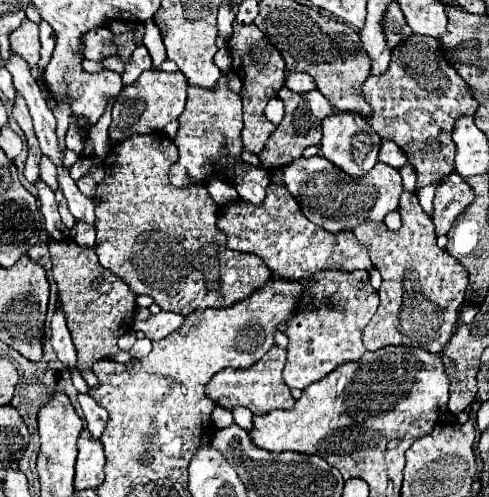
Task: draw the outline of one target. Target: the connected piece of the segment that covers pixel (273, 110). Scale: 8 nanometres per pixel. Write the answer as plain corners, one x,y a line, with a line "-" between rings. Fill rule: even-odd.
273,97
267,107
265,107
265,117
273,123
273,125
279,125
281,119
283,119
283,101
279,97

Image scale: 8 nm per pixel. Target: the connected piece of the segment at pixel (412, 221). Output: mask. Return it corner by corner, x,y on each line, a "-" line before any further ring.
413,191
401,193
399,213
403,225
397,231
389,231
385,223
363,223
353,229
355,237
369,249
373,267
383,277
379,289
381,303
369,325
363,329
363,343
367,351
405,345
441,355
453,335
457,313
465,299
467,271
437,245
433,223
421,209

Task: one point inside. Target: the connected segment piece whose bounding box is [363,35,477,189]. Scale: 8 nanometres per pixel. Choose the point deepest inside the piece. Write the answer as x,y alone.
415,104

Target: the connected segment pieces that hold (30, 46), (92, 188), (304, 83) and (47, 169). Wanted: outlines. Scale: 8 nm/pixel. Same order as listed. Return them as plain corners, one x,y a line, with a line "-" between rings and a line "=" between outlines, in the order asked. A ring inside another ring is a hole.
25,19
23,25
9,35
9,43
15,55
23,57
31,69
37,69
41,45
39,45
39,27
33,21
=
90,174
83,176
76,184
85,196
92,198
95,194
97,184
=
289,73
287,79
285,79
285,87
295,91
295,93
307,93
311,89
315,89
315,83
311,83
311,77
309,75
303,75
303,73
=
47,157
41,159
41,179
53,189
57,191
57,183
55,183
55,167
51,167
51,161

